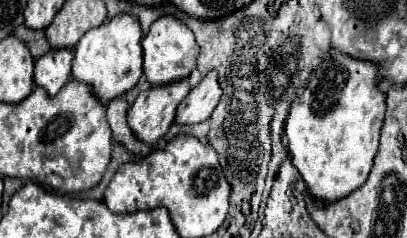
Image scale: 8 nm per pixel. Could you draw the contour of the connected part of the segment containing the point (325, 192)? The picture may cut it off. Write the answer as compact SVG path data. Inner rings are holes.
M329 49L327 57L323 57L317 69L311 73L303 93L291 103L289 117L285 121L289 155L299 175L307 183L309 191L323 201L343 199L345 195L353 193L357 187L365 183L373 167L373 157L379 147L379 135L385 119L385 95L379 91L377 79L379 79L377 63L361 61L337 49Z

